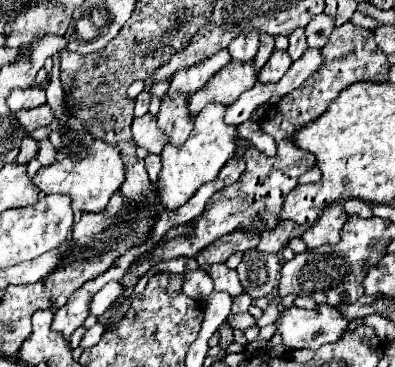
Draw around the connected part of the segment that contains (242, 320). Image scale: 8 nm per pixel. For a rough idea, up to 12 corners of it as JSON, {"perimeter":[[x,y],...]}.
{"perimeter":[[231,314],[227,320],[233,328],[247,328],[257,324],[251,314]]}

